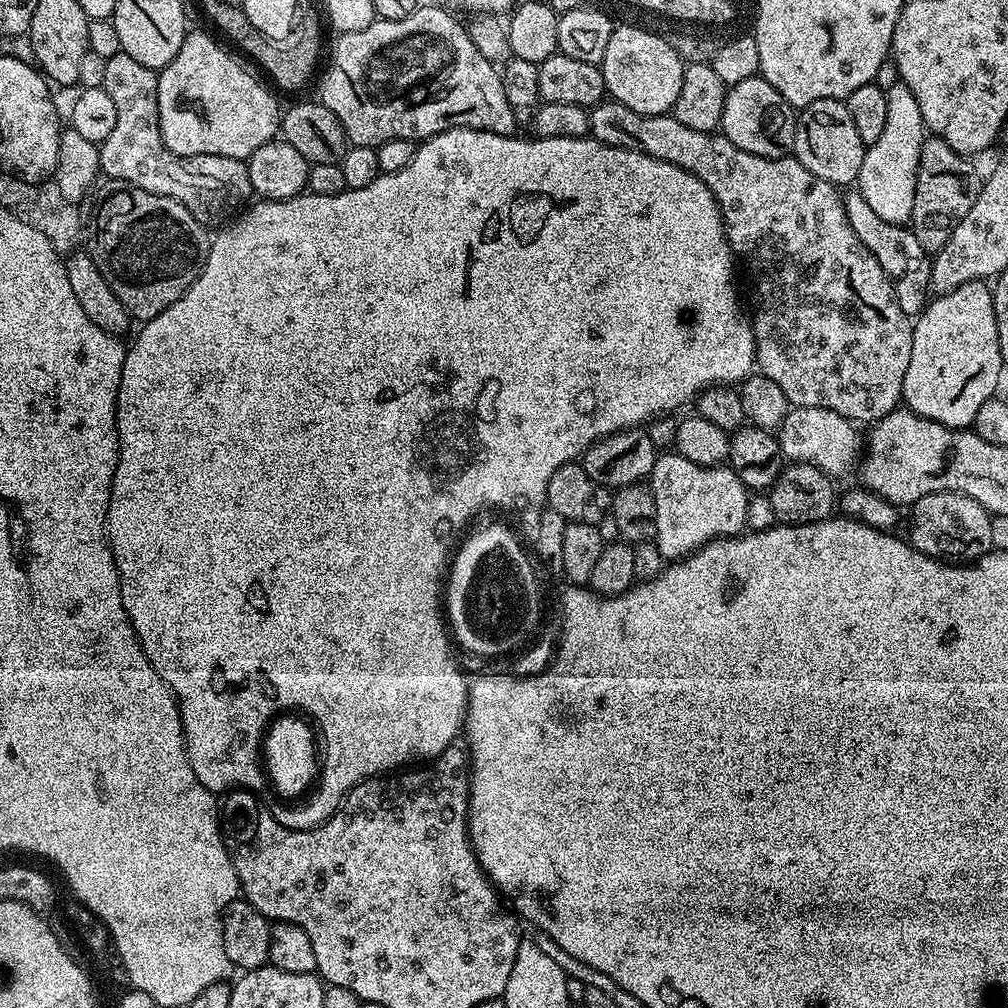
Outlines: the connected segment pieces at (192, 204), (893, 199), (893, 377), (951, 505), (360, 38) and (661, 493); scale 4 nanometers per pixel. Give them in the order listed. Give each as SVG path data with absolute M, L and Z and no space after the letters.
M120 51L114 54L114 58L106 60L104 89L114 102L114 110L118 110L118 119L114 122L114 130L110 130L110 138L106 138L104 143L99 145L100 170L107 179L121 180L124 184L133 184L142 190L150 190L150 194L162 194L174 198L179 204L186 206L190 214L194 214L199 224L205 226L223 225L233 213L249 203L248 196L251 197L253 191L245 161L210 154L179 156L168 149L160 129L157 69L142 66L142 62L137 62L135 58L130 58L130 54Z
M895 83L886 88L886 122L883 123L882 134L878 142L869 144L864 149L858 191L866 206L870 206L878 218L904 226L912 219L914 190L918 182L918 166L926 129L922 110L918 110L914 94L904 83Z
M608 98L595 105L589 111L590 136L593 140L599 140L602 144L608 144L612 148L625 148L635 152L645 152L647 156L653 156L656 160L665 160L667 164L678 166L690 174L694 174L710 190L710 194L716 199L716 207L720 210L720 219L724 221L724 230L728 238L728 247L735 259L744 263L748 271L748 280L752 283L752 336L756 339L755 367L759 375L770 378L770 382L782 389L786 394L789 405L798 408L825 408L834 410L834 414L845 416L853 422L868 420L875 422L886 414L897 411L904 394L904 379L906 378L906 366L910 366L910 350L912 349L913 321L906 314L902 314L902 306L898 306L898 298L892 289L892 280L887 272L878 266L878 258L866 250L866 246L854 234L854 230L848 221L848 215L844 209L844 196L841 189L835 184L818 178L818 174L810 174L802 162L798 162L795 155L789 154L770 158L750 154L734 142L730 142L723 134L716 132L703 132L702 130L690 130L690 126L682 126L675 116L665 114L663 116L643 116L626 106L622 106L617 100Z
M961 492L926 494L922 498L918 498L918 502L914 502L910 506L909 512L912 513L908 516L908 533L906 533L906 536L912 547L922 554L945 562L975 562L980 556L985 556L988 552L993 551L993 546L990 542L992 516L982 505L974 502L974 498L970 498L966 494Z
M417 6L412 13L401 20L381 20L377 18L372 21L370 26L366 26L366 30L345 32L335 37L336 45L332 48L332 61L329 62L328 69L325 70L324 77L320 80L318 100L332 110L335 117L341 122L349 145L357 144L358 146L370 146L377 149L381 144L390 142L394 138L406 138L407 140L423 142L429 140L431 136L437 136L451 128L476 128L480 132L493 132L499 136L510 136L517 131L515 128L518 112L517 109L510 106L510 102L506 102L504 81L497 65L492 64L478 52L478 47L474 46L474 42L471 41L469 36L469 29L465 25L460 25L455 18L457 19L451 11L439 6L433 6L433 8Z
M675 450L657 455L650 487L656 507L654 539L660 555L682 558L709 540L741 535L746 528L746 506L750 492L744 489L740 476L741 473L731 466L690 462L690 458L681 456Z

